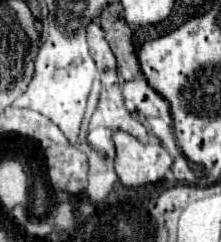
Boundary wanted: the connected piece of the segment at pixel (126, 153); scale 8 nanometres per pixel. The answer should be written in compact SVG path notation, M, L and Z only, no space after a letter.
M114 131L116 159L114 171L122 185L140 187L148 183L158 183L164 179L172 165L172 157L160 143L140 143L126 131Z

